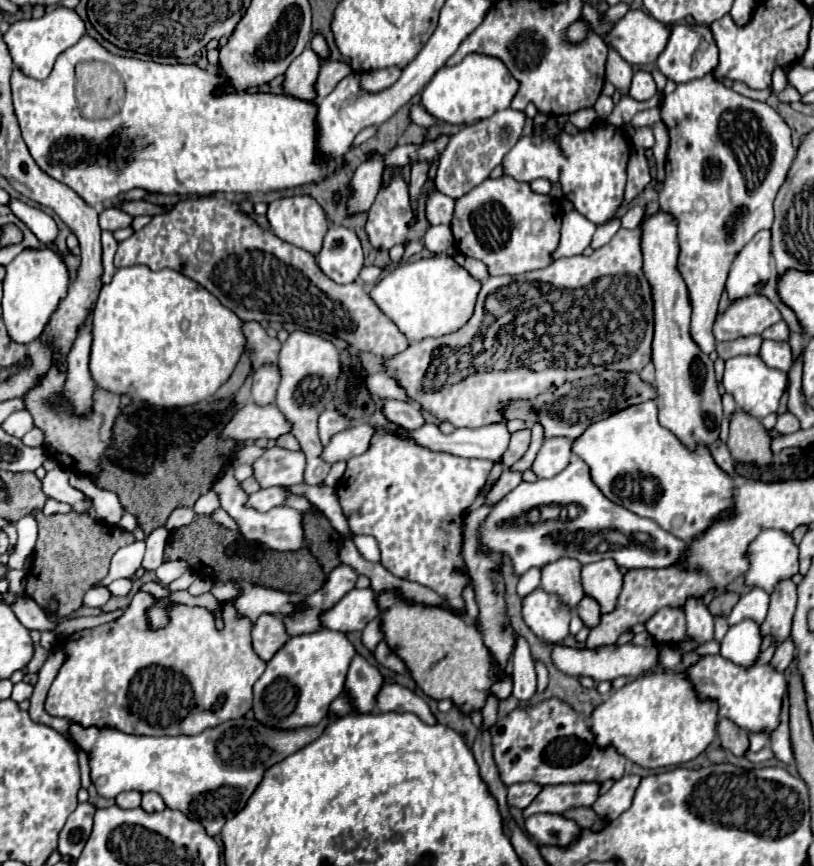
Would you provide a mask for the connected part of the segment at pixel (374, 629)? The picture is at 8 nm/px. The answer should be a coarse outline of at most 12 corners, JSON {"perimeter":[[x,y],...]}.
{"perimeter":[[380,616],[362,630],[362,642],[374,650],[384,634]]}

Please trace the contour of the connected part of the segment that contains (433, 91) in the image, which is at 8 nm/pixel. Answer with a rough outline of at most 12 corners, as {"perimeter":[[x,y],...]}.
{"perimeter":[[468,54],[422,90],[440,122],[468,126],[510,106],[500,58]]}

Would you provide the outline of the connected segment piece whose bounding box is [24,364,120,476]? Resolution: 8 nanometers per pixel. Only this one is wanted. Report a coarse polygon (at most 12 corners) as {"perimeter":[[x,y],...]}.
{"perimeter":[[64,364],[24,400],[44,448],[66,470],[100,472],[120,396],[96,390],[90,416],[70,416]]}

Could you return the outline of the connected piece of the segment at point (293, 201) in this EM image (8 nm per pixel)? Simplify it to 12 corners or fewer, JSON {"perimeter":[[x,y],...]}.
{"perimeter":[[314,198],[274,200],[266,216],[278,238],[322,250],[328,218]]}

